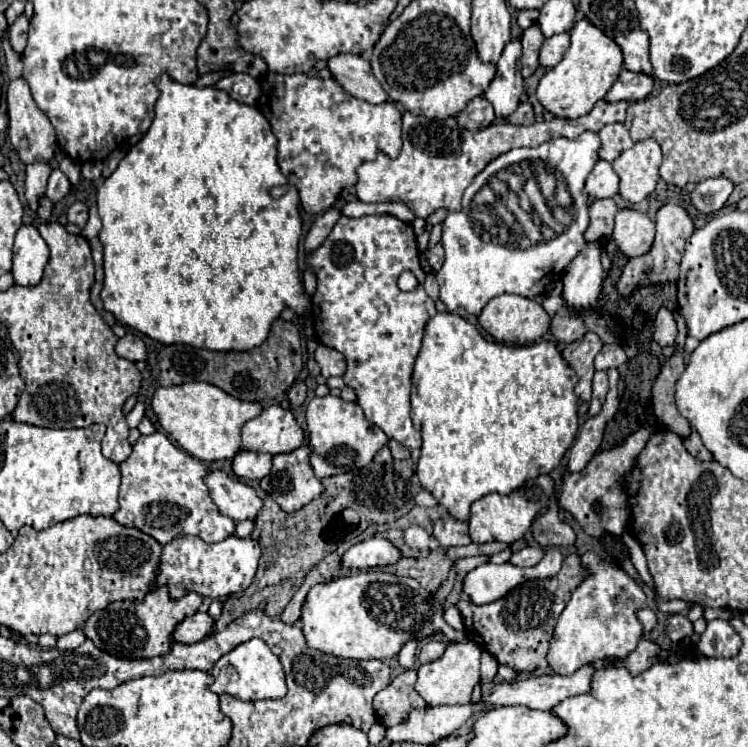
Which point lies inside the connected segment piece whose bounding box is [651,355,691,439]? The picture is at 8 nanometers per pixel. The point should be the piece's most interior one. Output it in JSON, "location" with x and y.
{"location":[663,400]}

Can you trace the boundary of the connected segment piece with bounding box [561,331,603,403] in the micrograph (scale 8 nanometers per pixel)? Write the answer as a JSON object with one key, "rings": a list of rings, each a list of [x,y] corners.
{"rings":[[[589,331],[583,339],[567,345],[561,353],[563,359],[569,363],[569,367],[579,377],[579,383],[575,385],[575,395],[587,403],[591,401],[591,379],[595,373],[593,359],[601,351],[601,347],[603,347],[603,341],[599,339],[599,335]]]}

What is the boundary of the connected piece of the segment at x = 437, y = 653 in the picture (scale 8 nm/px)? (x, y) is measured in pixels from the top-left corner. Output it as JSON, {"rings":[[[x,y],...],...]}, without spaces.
{"rings":[[[429,641],[429,643],[425,643],[419,651],[419,661],[421,663],[431,663],[431,661],[439,659],[451,643],[453,641]]]}

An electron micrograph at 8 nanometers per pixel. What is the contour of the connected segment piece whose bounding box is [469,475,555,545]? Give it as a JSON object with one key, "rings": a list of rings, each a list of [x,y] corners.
{"rings":[[[541,475],[537,479],[527,481],[527,491],[517,489],[509,497],[501,497],[497,493],[485,495],[477,499],[471,505],[471,517],[469,517],[469,535],[473,543],[491,543],[491,541],[501,541],[501,543],[515,543],[523,539],[527,529],[531,527],[533,519],[537,513],[549,505],[549,499],[555,495],[555,483],[549,475]]]}

